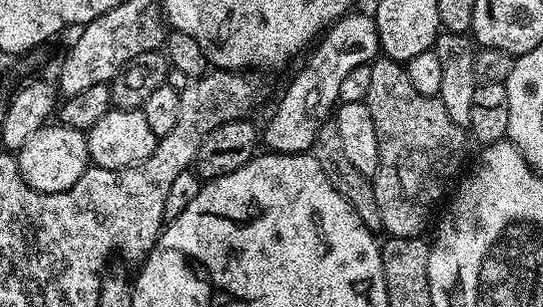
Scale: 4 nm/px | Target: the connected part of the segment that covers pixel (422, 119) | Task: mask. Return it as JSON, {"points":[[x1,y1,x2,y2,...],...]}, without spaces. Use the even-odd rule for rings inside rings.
{"points":[[381,56,371,65,371,88,365,97,371,120,375,120,375,132,379,140,379,164,377,172,371,176,375,204,379,204,379,216,386,235,394,238,416,238,424,235,425,229,434,221,433,209,445,194,445,184,449,177,458,177,457,169,465,158,466,131,443,108,441,99,423,96,411,85,404,65]]}

